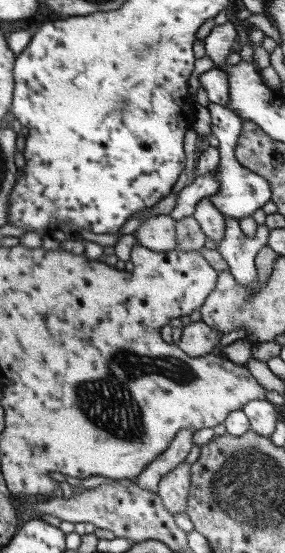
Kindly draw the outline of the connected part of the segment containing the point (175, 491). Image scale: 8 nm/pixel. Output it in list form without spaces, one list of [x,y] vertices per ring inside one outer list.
[[[178,464],[172,468],[158,484],[158,496],[162,506],[174,516],[176,512],[186,512],[186,496],[190,490],[190,466],[192,464]]]

